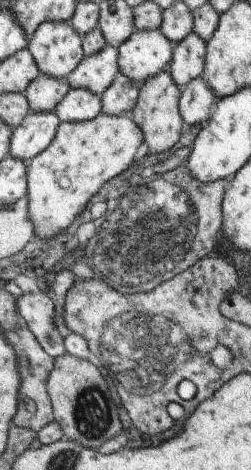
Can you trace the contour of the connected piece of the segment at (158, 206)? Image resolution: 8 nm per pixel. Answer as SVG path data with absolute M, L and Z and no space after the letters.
M144 166L138 179L134 179L126 187L126 193L121 194L118 199L106 200L105 215L95 220L87 217L79 221L74 228L77 230L75 236L78 236L79 245L88 244L87 262L95 272L95 279L101 279L123 294L151 292L159 286L159 283L171 280L206 254L212 254L217 236L221 233L222 200L228 184L228 180L207 184L199 182L197 178L191 178L185 166L157 174L152 166Z

